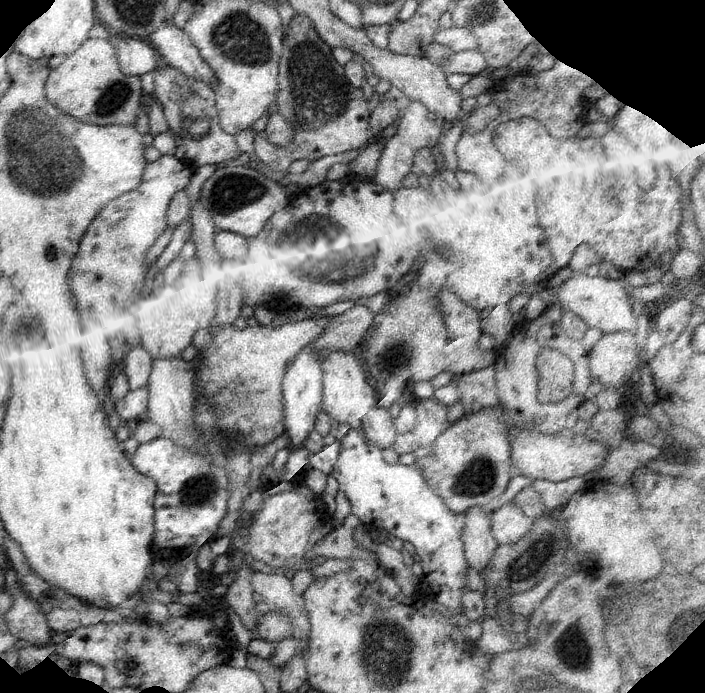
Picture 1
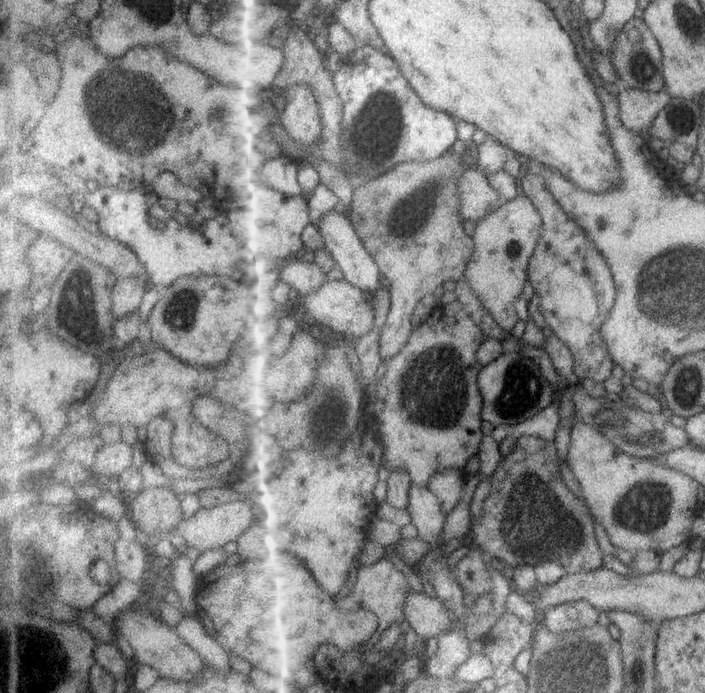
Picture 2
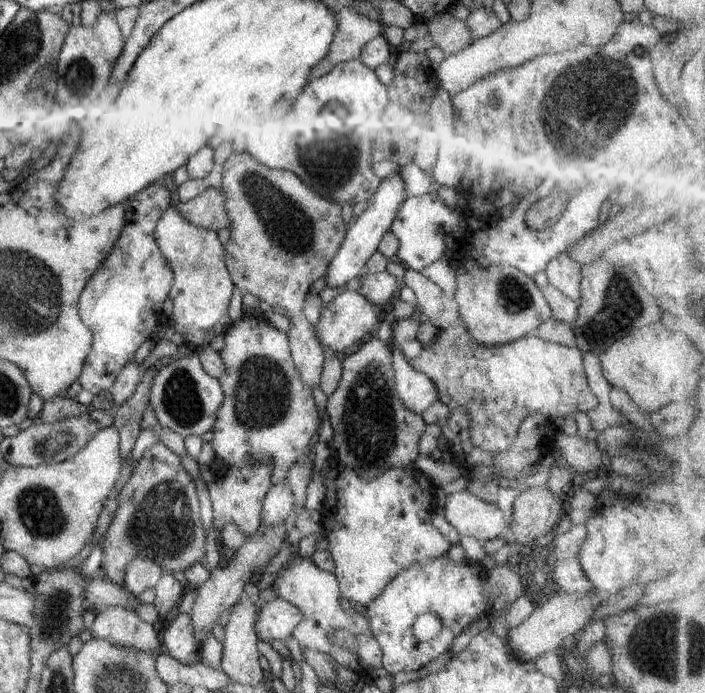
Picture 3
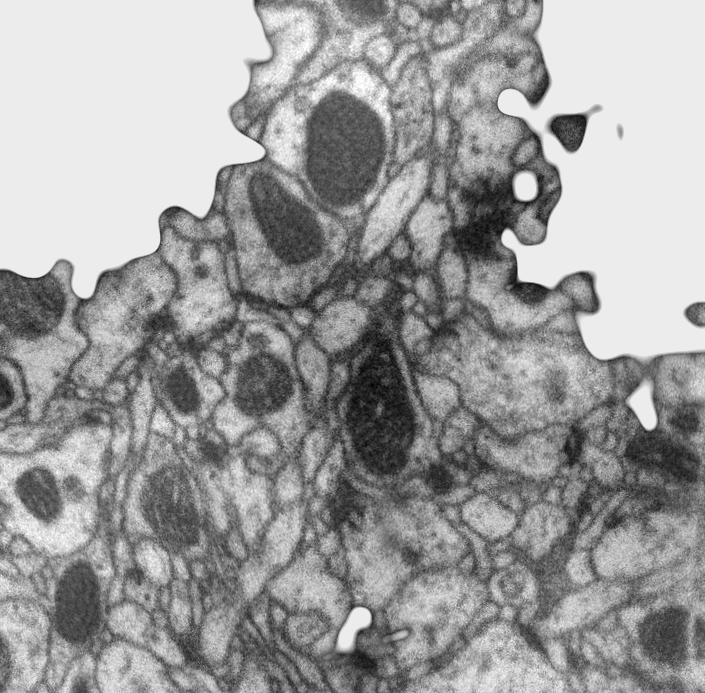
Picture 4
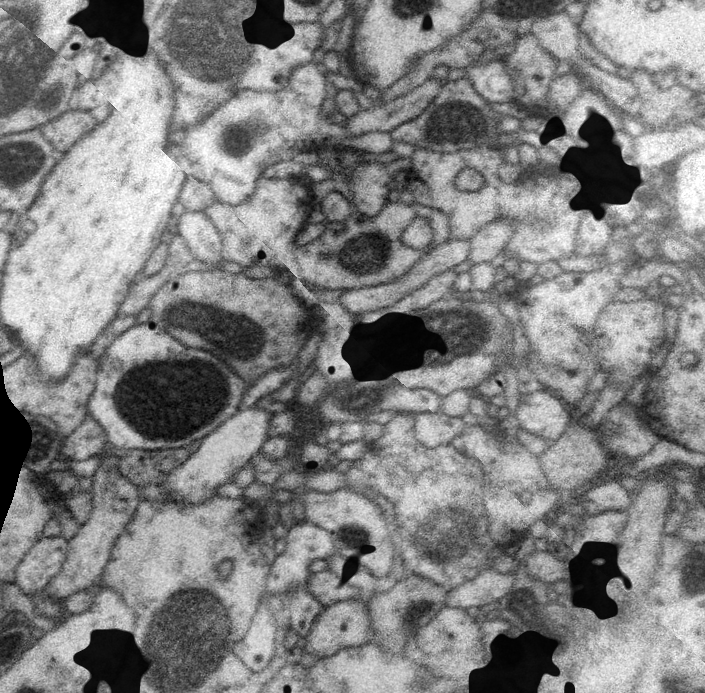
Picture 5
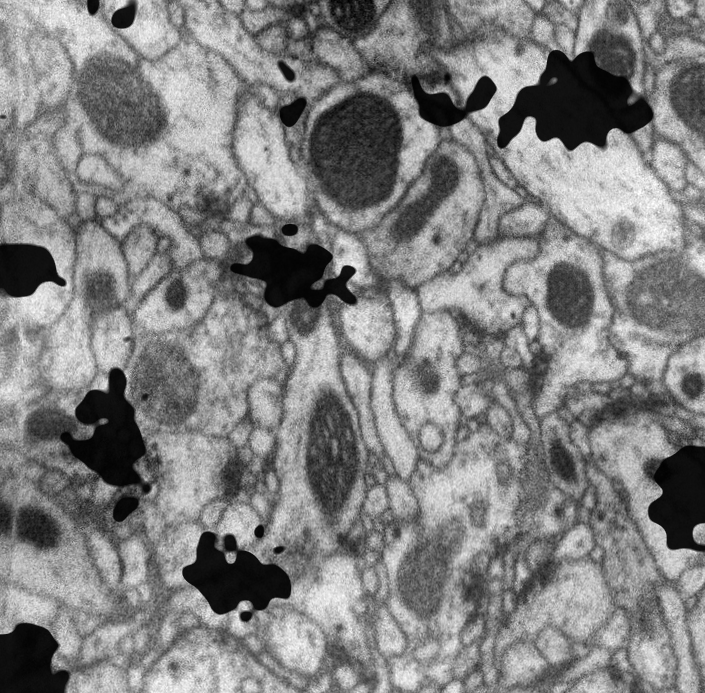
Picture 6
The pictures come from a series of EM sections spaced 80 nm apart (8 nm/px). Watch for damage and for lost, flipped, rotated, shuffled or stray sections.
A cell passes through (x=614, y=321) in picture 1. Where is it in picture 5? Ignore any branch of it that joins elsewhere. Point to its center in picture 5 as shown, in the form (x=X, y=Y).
(x=542, y=411)

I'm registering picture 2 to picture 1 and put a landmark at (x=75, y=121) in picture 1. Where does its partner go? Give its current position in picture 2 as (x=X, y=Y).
(x=695, y=344)

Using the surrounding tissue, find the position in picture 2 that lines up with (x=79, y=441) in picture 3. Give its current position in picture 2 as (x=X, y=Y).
(x=615, y=432)

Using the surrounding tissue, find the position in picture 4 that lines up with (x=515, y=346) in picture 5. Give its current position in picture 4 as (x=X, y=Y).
(x=410, y=509)

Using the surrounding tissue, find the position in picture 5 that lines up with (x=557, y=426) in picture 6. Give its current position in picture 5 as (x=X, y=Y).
(x=380, y=113)

